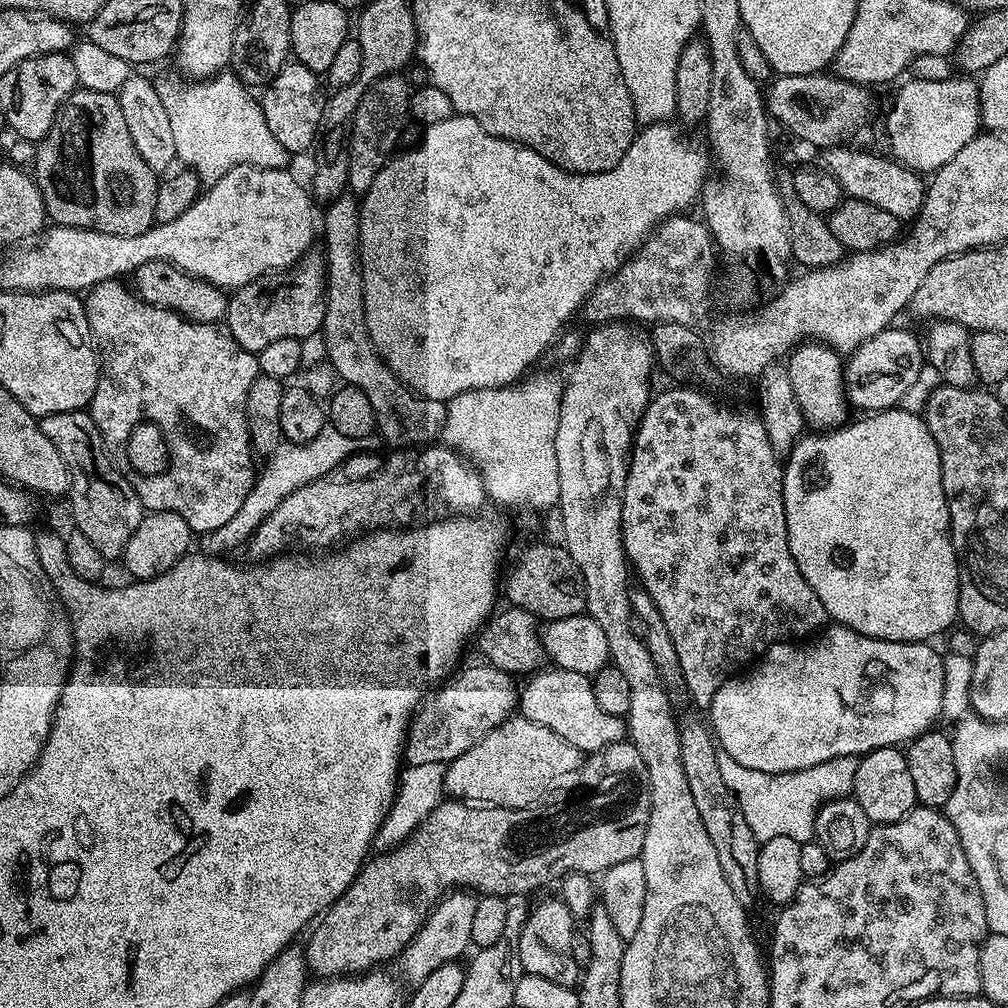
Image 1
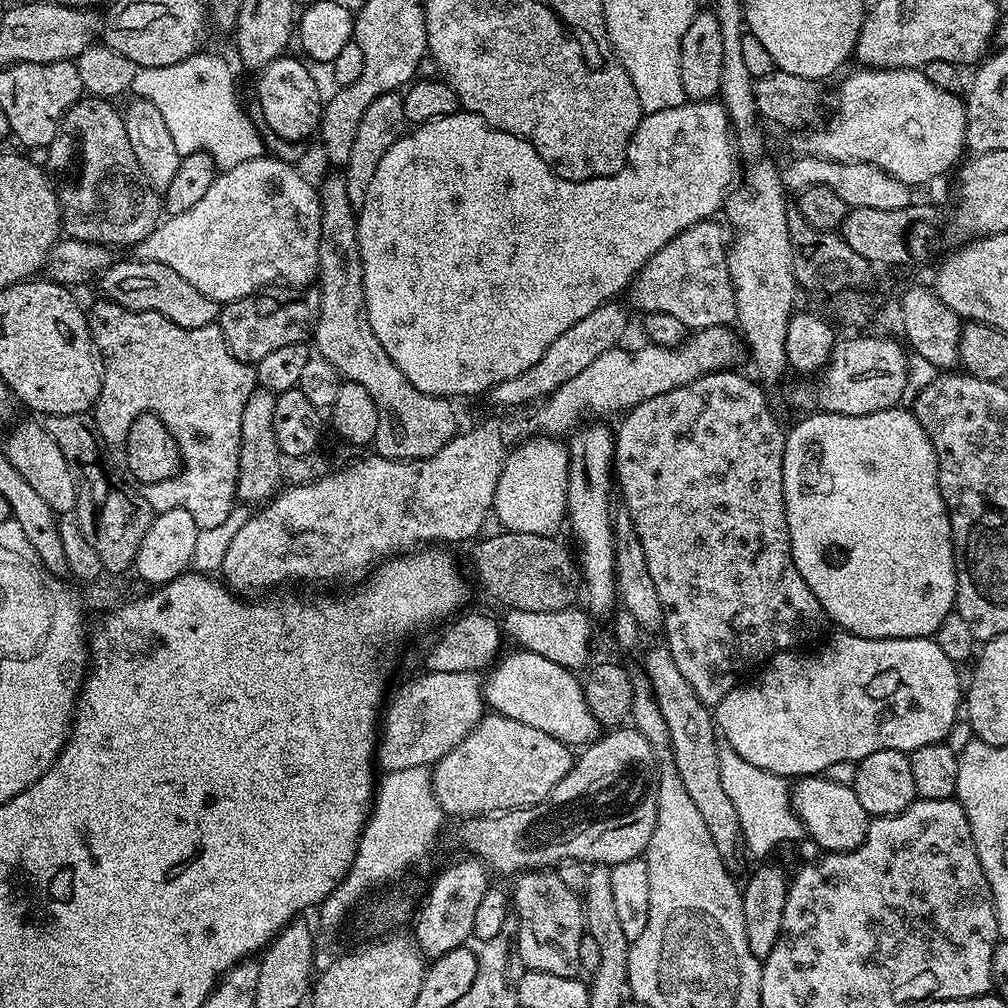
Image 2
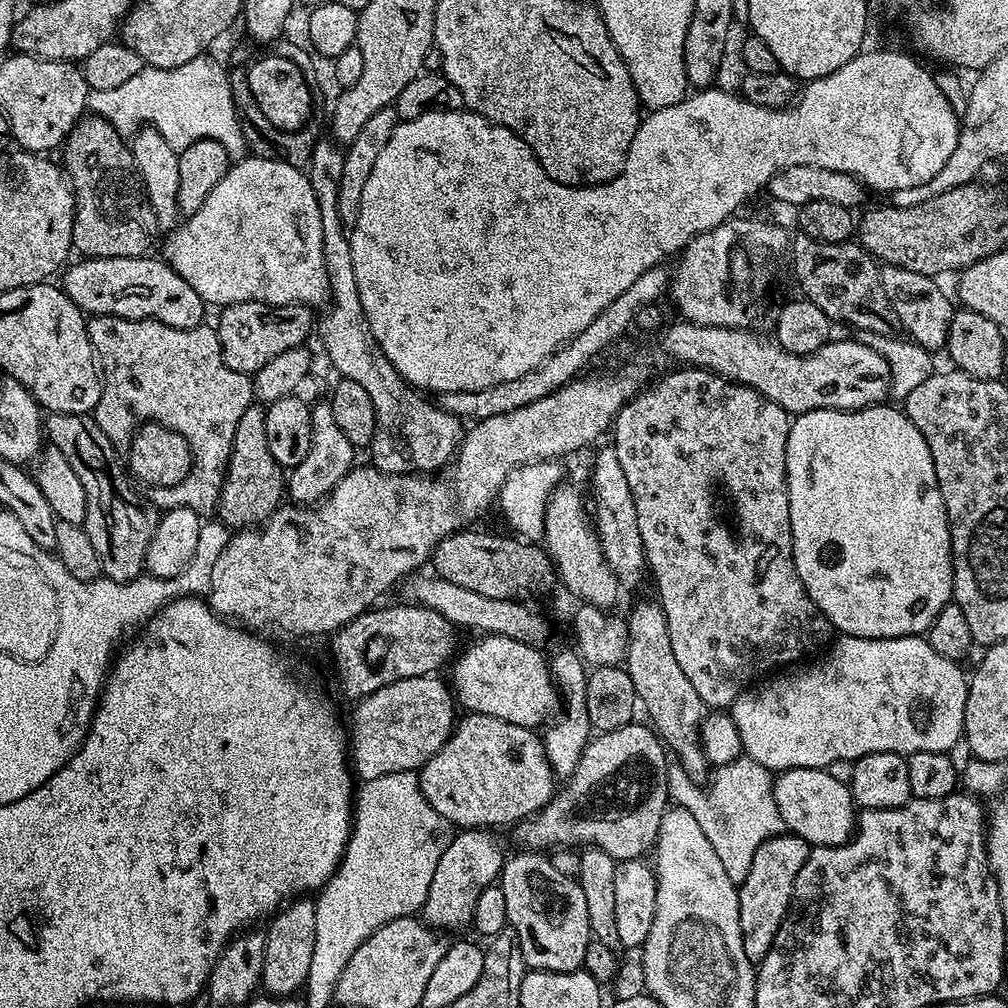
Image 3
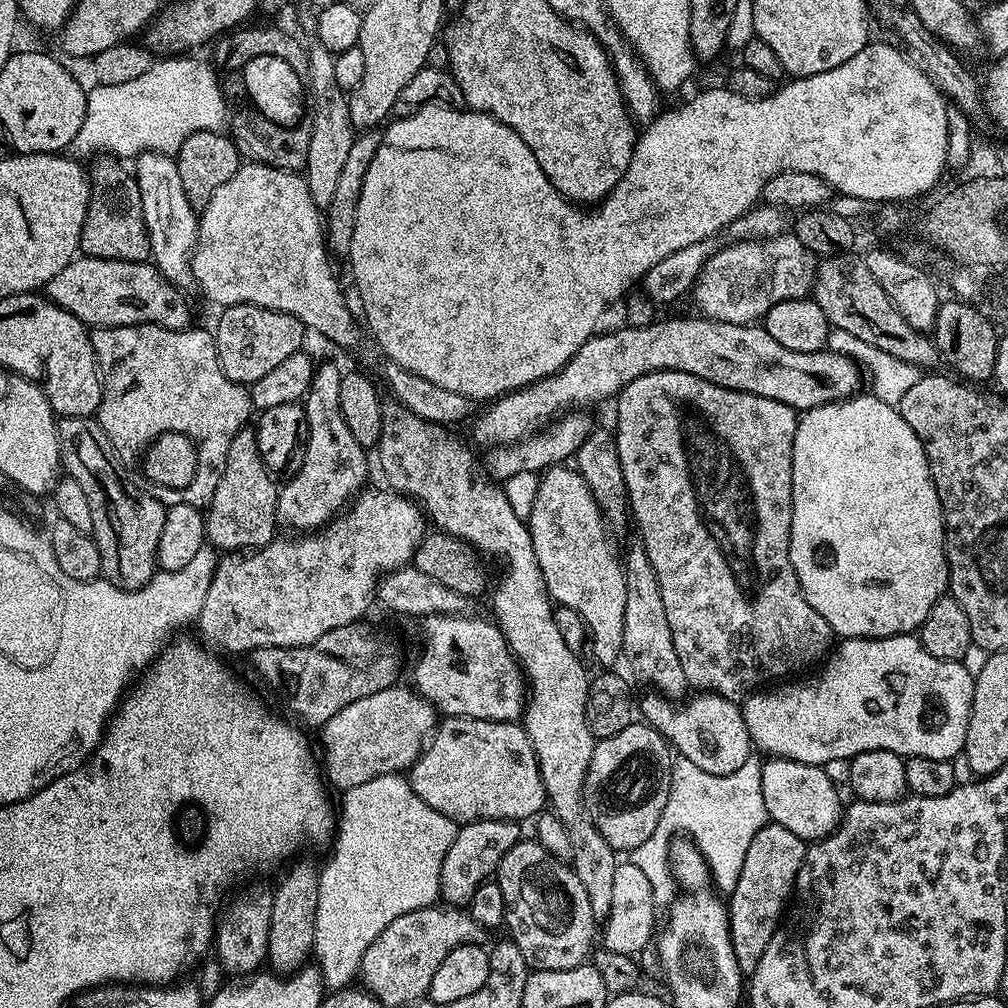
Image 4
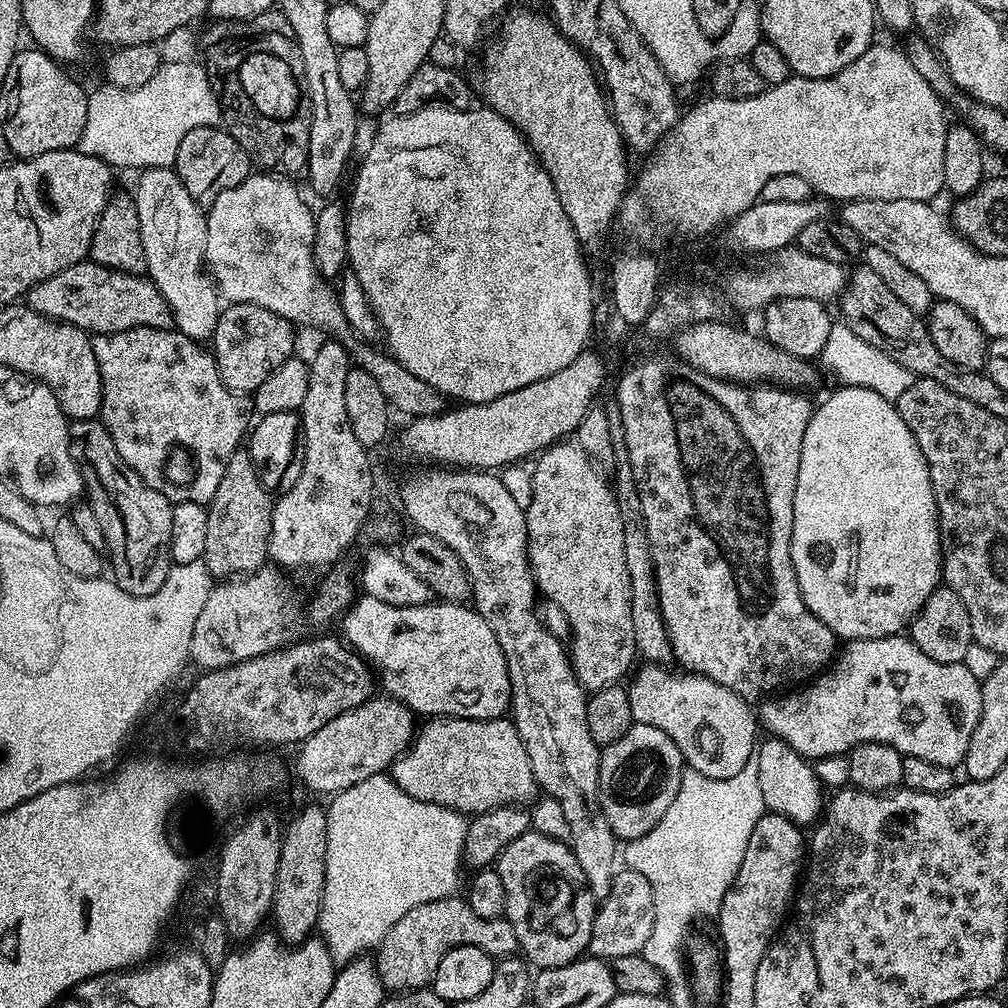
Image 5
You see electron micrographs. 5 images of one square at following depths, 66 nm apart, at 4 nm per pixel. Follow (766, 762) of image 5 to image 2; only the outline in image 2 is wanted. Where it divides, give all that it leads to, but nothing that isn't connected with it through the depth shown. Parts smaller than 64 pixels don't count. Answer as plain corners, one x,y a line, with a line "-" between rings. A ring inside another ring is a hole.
827,775
802,776
794,784
794,807
796,817
804,824
807,839
812,840
825,853
852,852
868,833
870,817
862,810
858,794
854,794
851,784
839,784

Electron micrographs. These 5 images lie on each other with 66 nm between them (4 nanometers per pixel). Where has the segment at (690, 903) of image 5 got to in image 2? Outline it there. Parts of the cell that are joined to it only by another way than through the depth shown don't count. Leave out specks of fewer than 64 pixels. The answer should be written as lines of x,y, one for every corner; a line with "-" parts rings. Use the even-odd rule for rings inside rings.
727,746
720,748
720,769
722,790
730,794
730,802
734,802
734,810
738,810
744,847
749,857
768,856
779,844
805,839
804,824
796,817
790,784
785,777
775,776
758,766
750,766
750,762
746,762
733,748

